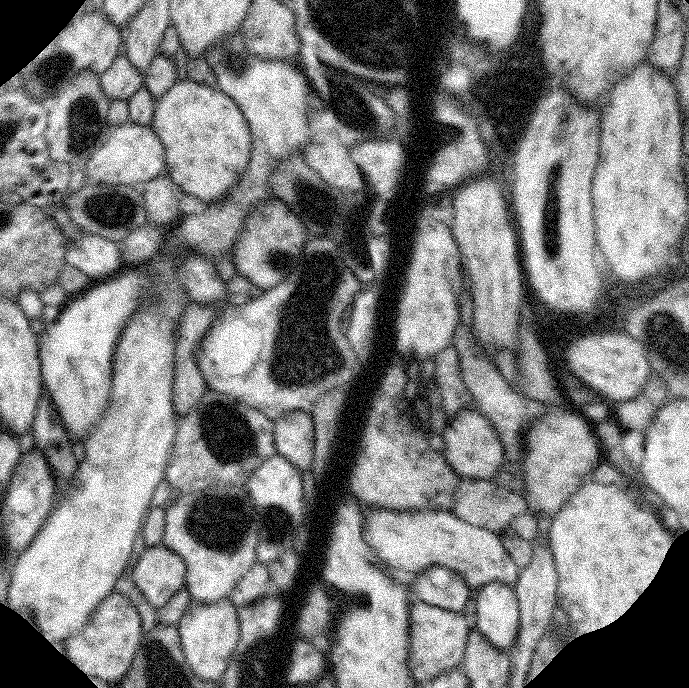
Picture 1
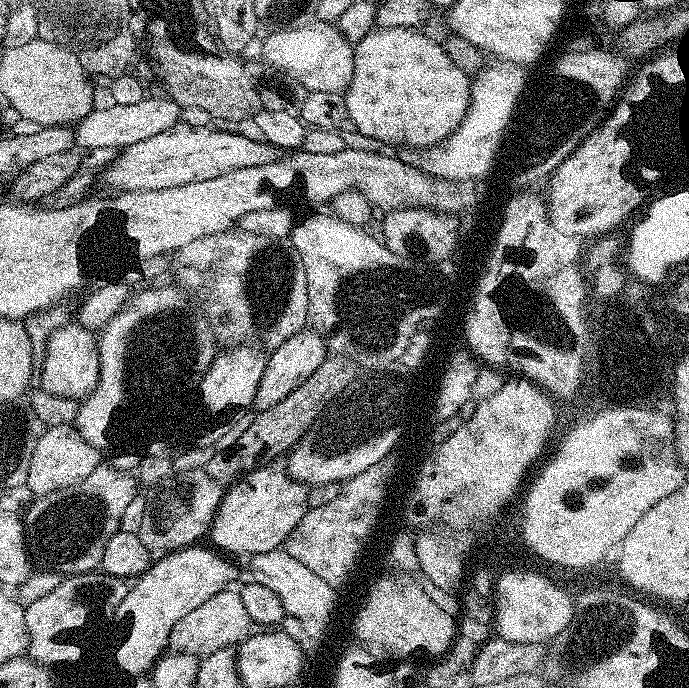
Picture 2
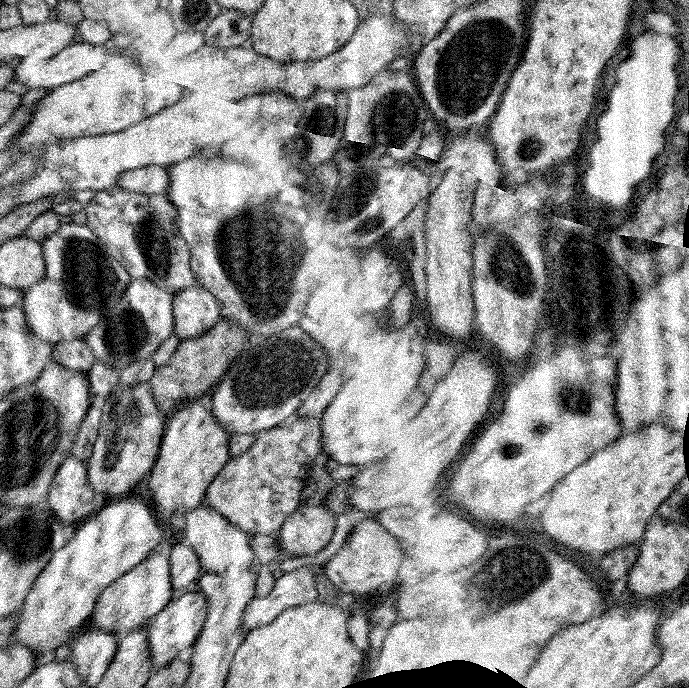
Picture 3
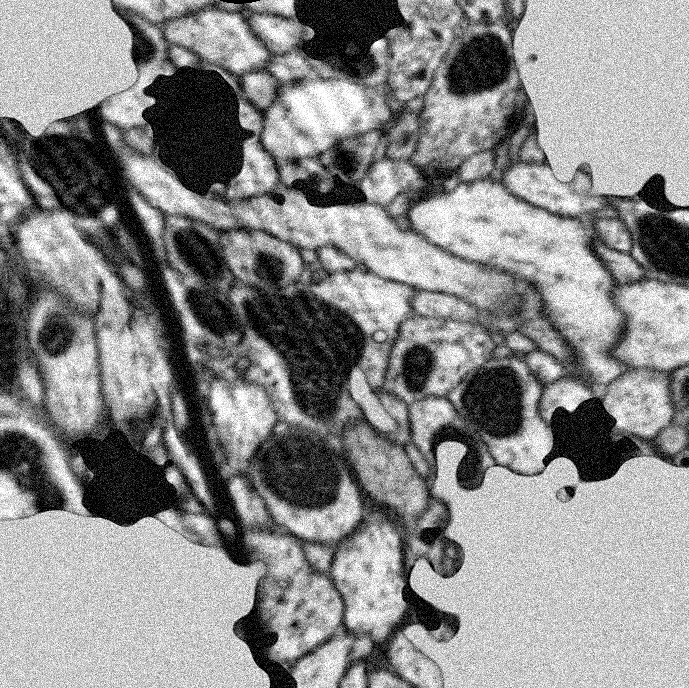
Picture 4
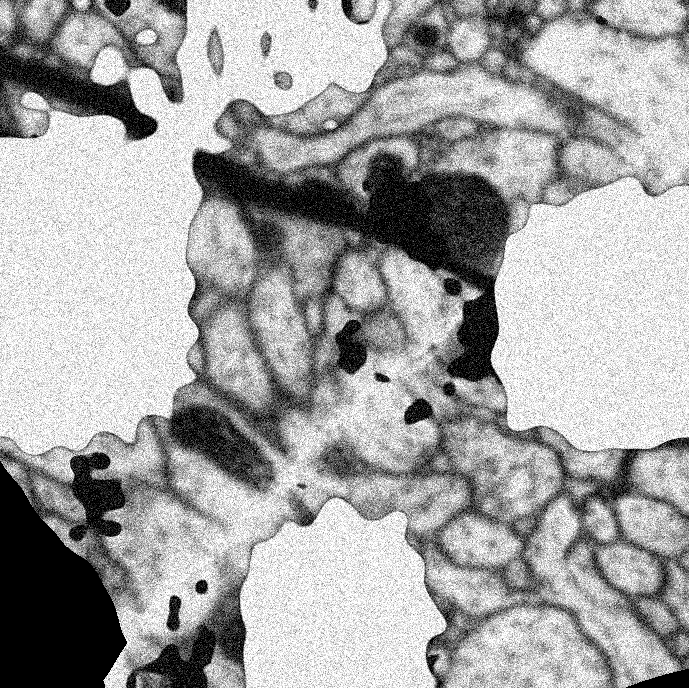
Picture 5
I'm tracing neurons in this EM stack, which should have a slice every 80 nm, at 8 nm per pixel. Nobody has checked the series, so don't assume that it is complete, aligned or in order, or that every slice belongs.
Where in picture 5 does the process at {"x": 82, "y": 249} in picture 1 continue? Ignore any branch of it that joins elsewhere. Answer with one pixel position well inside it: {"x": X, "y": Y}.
{"x": 468, "y": 38}

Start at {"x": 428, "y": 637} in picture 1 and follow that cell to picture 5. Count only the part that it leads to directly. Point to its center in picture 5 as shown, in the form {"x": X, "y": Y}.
{"x": 659, "y": 529}

